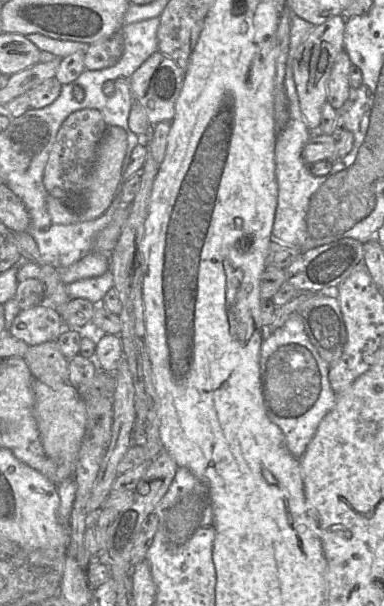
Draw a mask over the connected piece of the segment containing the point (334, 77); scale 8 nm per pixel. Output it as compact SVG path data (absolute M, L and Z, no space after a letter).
M343 49L335 61L327 84L326 101L335 110L342 107L348 99L351 88L349 85L349 71L351 65L348 54Z

